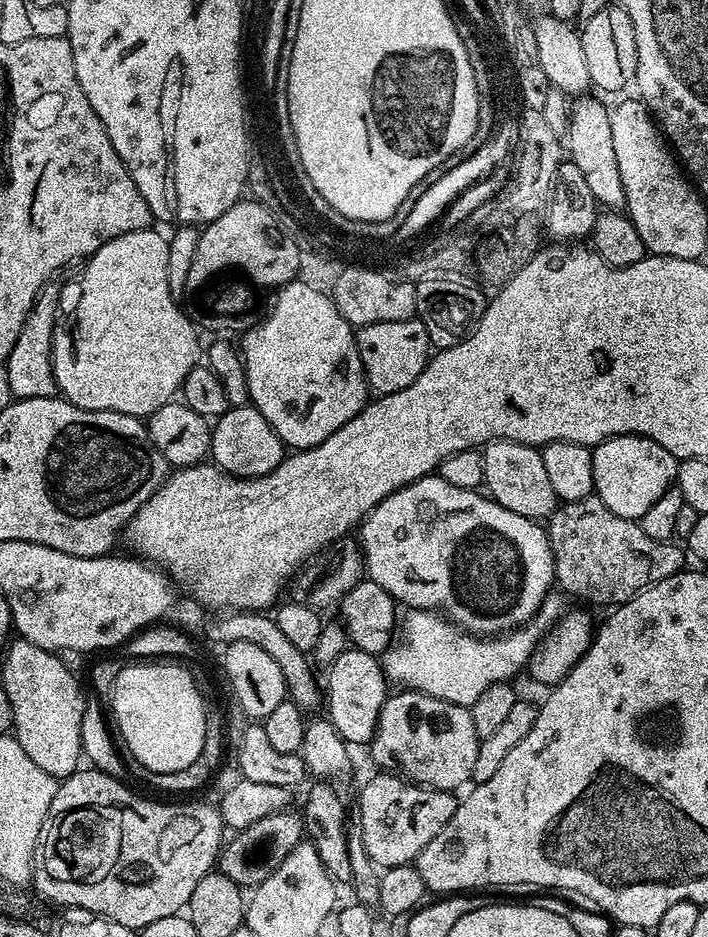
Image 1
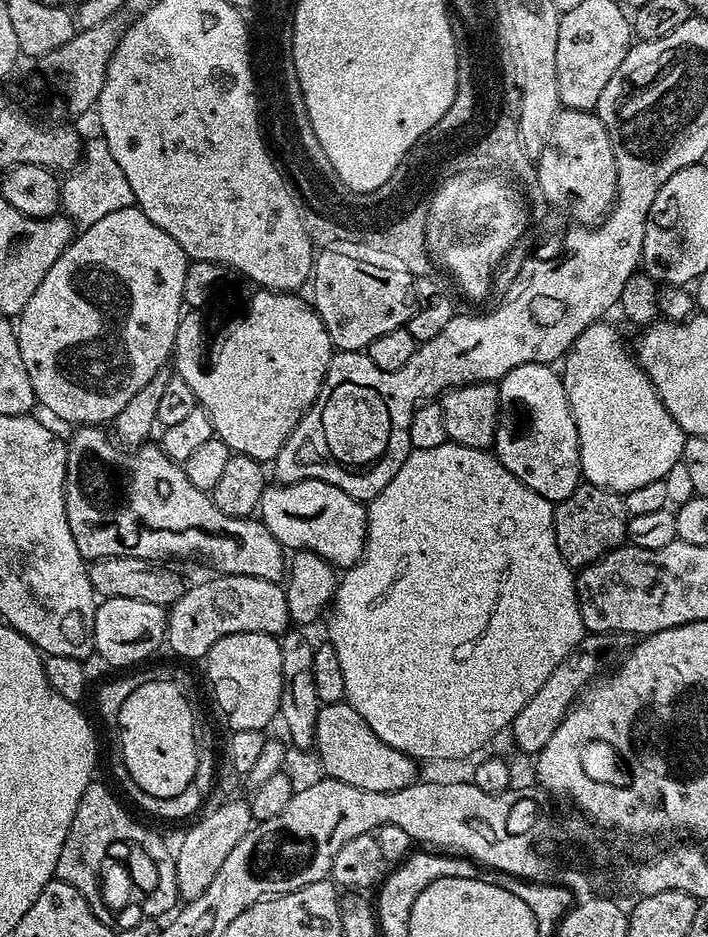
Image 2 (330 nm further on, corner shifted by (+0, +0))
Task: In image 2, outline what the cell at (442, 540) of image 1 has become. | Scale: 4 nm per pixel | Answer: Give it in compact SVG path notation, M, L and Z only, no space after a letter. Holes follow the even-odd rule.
M321 480L273 485L265 487L258 519L285 549L318 554L337 570L353 568L359 562L368 541L368 509L361 501Z

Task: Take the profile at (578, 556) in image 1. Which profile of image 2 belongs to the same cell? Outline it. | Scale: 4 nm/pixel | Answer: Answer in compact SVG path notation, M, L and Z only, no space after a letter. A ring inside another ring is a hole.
M587 482L580 483L574 494L570 494L570 498L559 501L554 508L554 534L562 558L574 570L596 563L606 553L613 552L625 543L628 517L621 493L611 492Z

